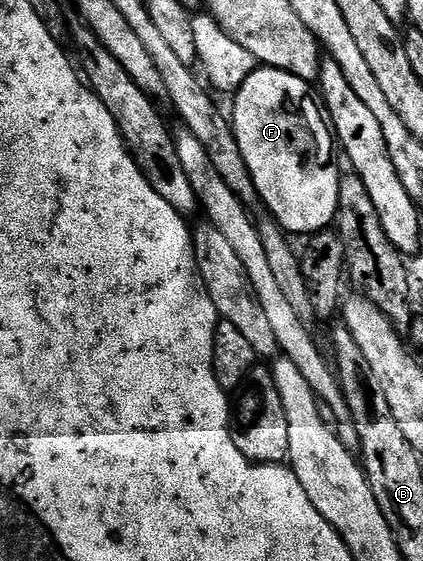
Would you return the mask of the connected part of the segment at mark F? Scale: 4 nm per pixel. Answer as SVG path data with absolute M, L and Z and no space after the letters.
M258 67L246 79L246 83L242 83L242 87L236 90L232 105L232 113L230 109L230 120L232 130L238 139L238 147L242 151L242 159L246 159L246 167L252 176L252 182L256 187L256 196L262 202L268 204L271 216L278 222L284 232L288 235L296 235L300 229L305 229L308 235L315 235L321 231L327 230L329 226L336 220L336 208L338 207L338 187L342 176L341 170L336 170L336 165L332 162L332 145L334 149L334 133L330 128L329 122L326 120L325 110L322 108L321 102L312 98L313 86L309 82L298 79L298 75L290 75L281 69L269 69L267 67Z

